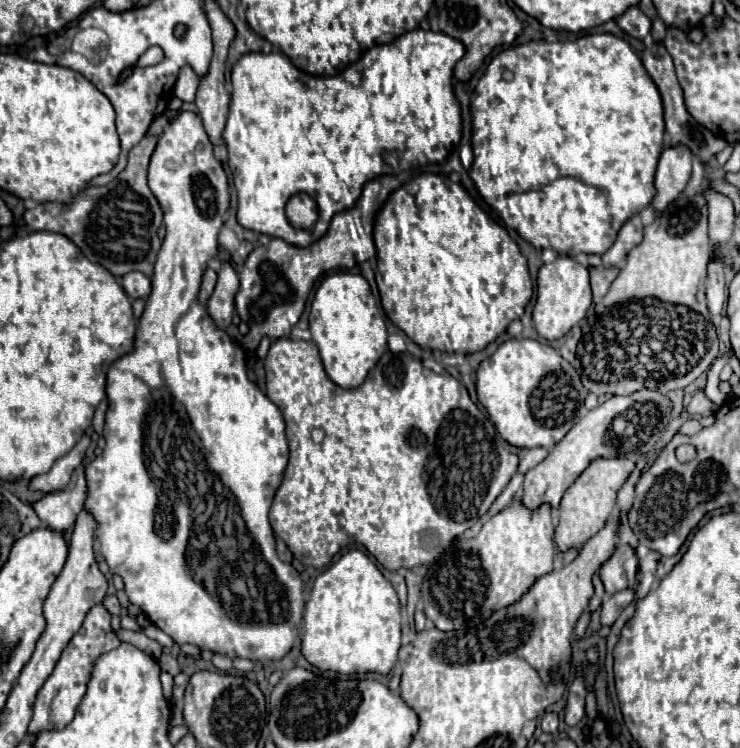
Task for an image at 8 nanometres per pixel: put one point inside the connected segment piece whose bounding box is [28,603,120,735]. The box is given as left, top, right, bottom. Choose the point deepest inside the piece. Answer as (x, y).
(56, 702)

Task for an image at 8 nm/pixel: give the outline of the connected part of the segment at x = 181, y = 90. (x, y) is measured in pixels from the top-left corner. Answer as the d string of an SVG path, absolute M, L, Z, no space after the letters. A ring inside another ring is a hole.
M184 67L179 73L180 77L178 77L176 85L174 85L174 95L176 95L178 99L182 99L182 101L194 101L196 91L198 91L198 85L200 85L200 79L194 75L193 70L183 69Z

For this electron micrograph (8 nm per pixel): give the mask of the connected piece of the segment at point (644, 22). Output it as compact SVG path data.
M630 7L622 17L616 19L616 23L620 25L620 29L636 39L644 39L652 27L652 21L640 11L640 7Z

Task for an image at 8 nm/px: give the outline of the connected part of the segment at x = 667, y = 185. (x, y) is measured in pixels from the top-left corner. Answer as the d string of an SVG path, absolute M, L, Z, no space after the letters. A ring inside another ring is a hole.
M666 147L660 155L658 161L658 171L656 171L656 197L652 201L652 207L656 213L662 213L666 205L674 203L692 173L692 153L688 147Z

